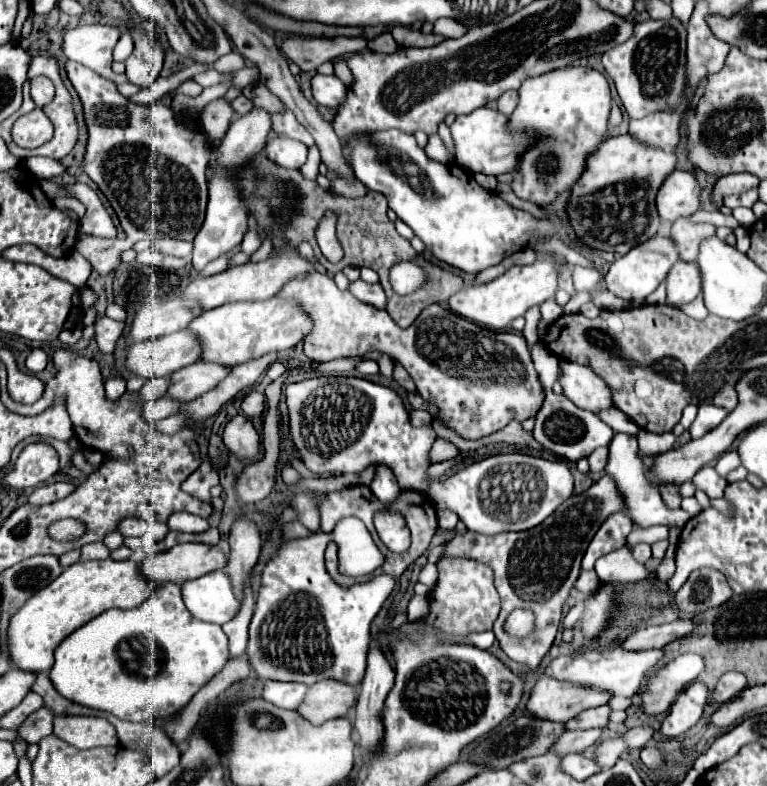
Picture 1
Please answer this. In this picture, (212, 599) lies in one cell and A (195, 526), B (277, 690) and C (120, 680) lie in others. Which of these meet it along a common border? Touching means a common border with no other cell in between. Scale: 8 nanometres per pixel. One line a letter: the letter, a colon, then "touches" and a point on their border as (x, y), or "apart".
A: apart
B: apart
C: touches (192, 614)

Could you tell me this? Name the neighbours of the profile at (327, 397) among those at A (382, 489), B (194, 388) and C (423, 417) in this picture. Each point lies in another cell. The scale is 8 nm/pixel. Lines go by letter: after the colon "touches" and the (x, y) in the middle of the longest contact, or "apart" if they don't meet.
A: touches (393, 473)
B: apart
C: touches (416, 426)

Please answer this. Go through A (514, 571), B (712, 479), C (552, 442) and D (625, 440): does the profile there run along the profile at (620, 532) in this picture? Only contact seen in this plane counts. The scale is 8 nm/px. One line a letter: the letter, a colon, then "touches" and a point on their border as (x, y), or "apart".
A: touches (596, 532)
B: apart
C: apart
D: touches (629, 518)

